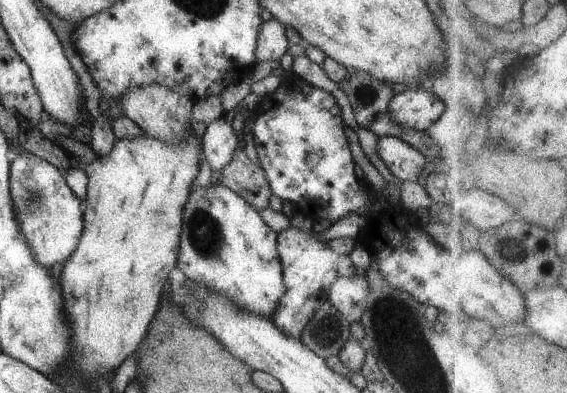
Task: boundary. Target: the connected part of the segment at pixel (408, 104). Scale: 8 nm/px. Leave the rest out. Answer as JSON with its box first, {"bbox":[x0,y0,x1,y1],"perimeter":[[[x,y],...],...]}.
{"bbox":[389,87,444,131],"perimeter":[[[421,87],[408,88],[389,102],[391,120],[417,131],[427,131],[443,115],[444,110],[443,102]]]}

